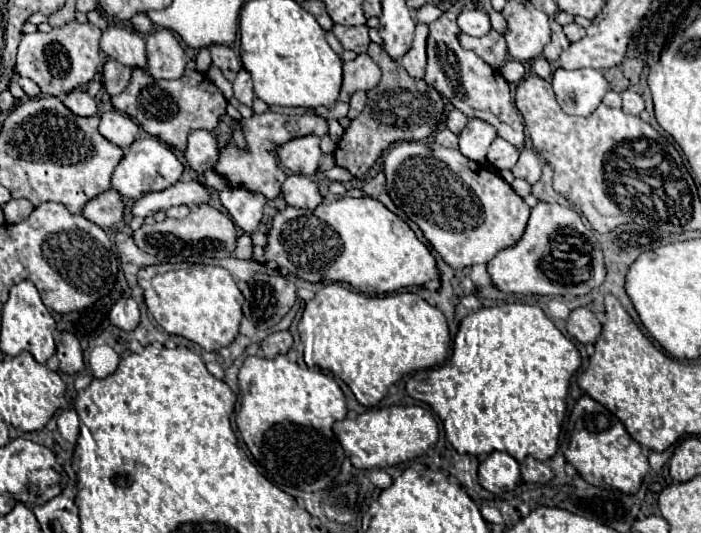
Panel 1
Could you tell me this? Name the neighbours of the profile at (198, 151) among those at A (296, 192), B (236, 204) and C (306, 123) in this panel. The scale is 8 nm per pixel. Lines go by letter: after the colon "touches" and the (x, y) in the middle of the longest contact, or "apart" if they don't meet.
A: apart
B: apart
C: touches (217, 158)

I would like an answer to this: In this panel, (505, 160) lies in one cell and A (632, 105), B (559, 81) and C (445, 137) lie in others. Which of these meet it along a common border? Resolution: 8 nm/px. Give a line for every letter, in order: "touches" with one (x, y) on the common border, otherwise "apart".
A: apart
B: apart
C: apart

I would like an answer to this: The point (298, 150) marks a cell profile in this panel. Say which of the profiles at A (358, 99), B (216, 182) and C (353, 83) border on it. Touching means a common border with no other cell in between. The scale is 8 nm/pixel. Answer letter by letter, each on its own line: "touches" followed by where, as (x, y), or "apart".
A: apart
B: apart
C: apart

